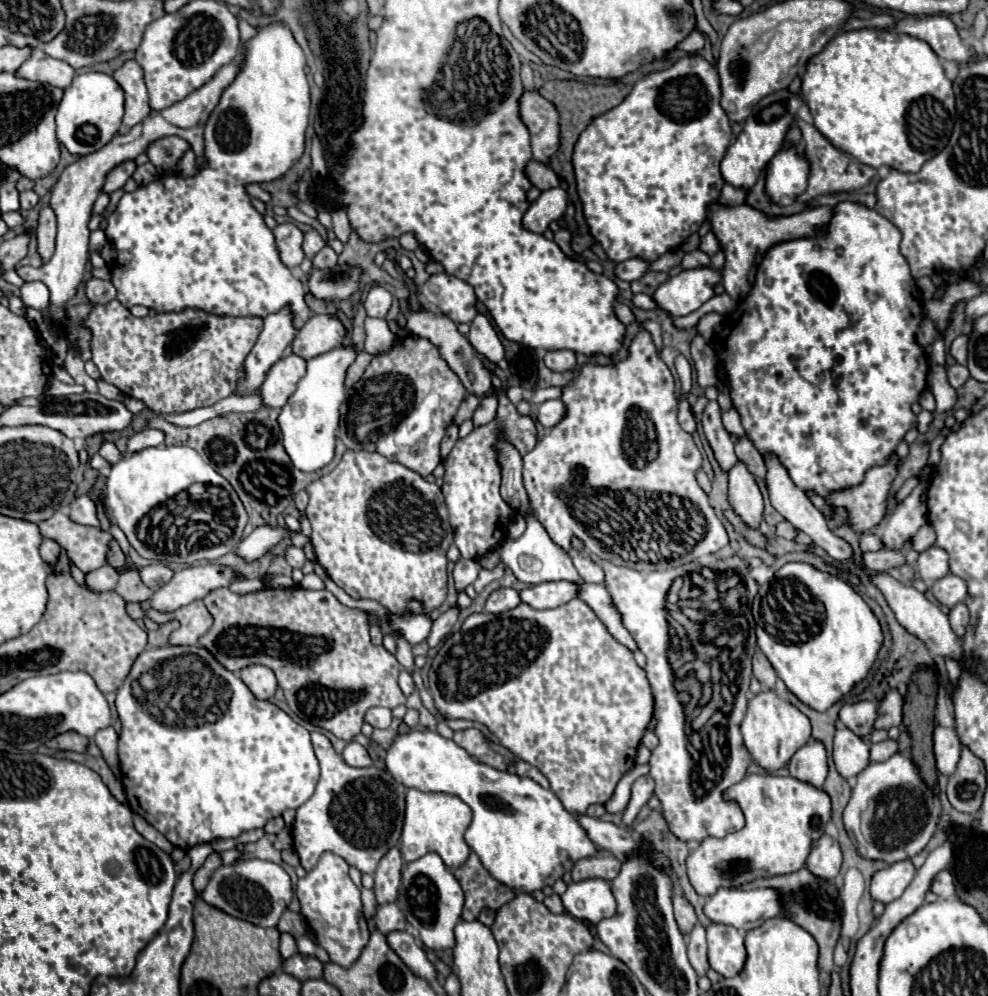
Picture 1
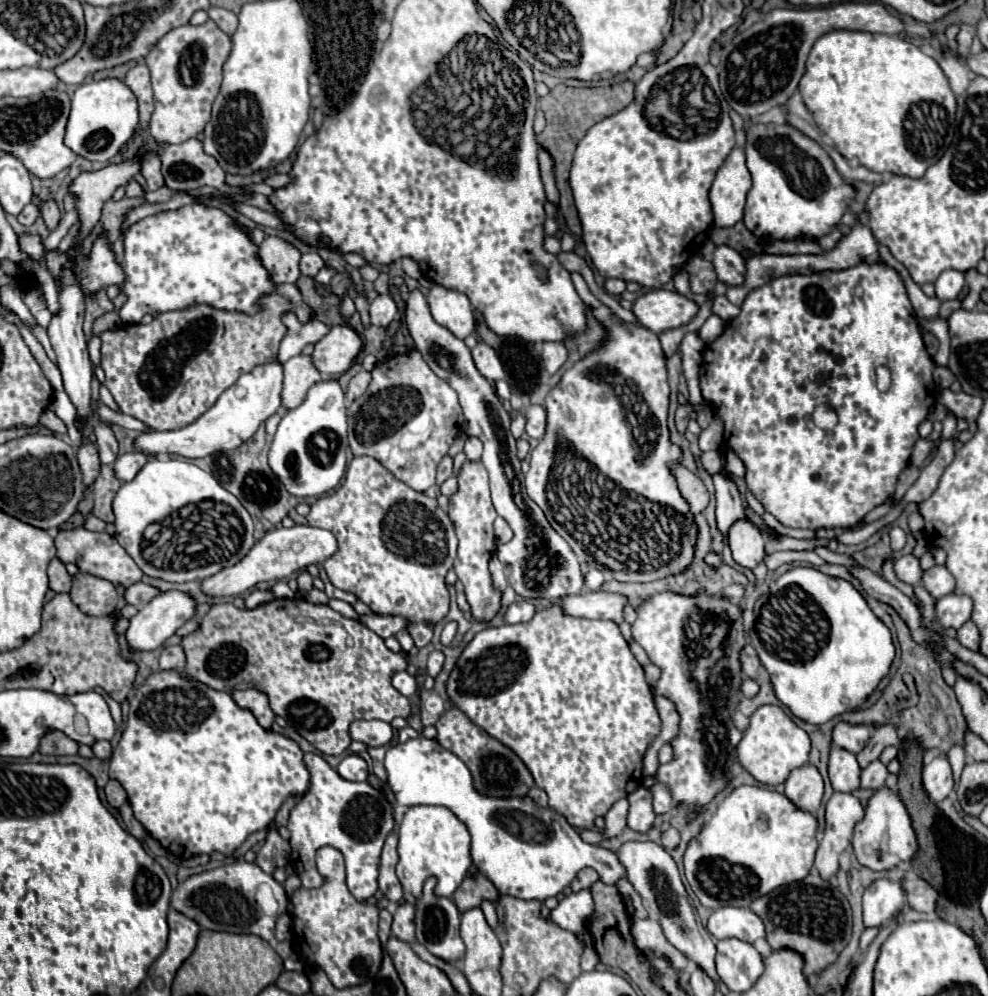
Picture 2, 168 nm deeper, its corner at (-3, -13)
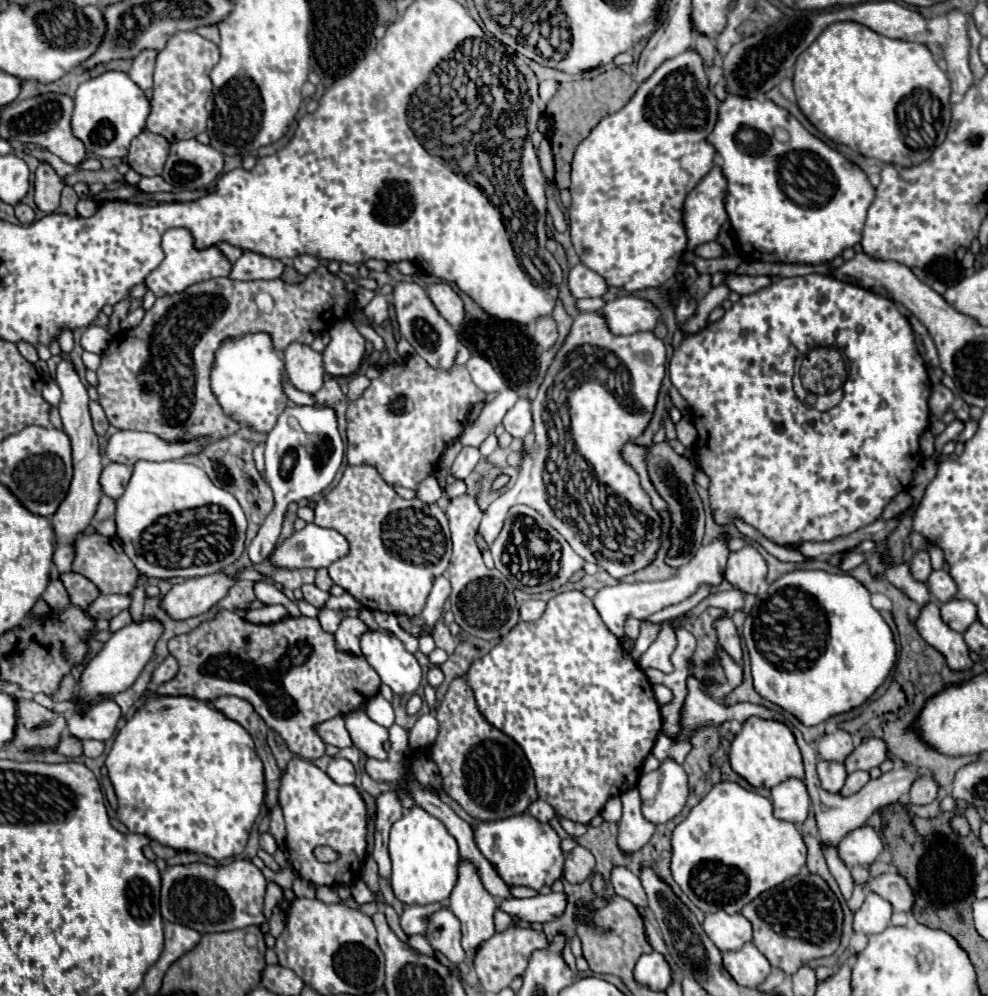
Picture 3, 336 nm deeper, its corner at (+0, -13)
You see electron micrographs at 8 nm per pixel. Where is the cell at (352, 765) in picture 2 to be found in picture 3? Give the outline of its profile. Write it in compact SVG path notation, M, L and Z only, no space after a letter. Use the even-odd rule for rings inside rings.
M334 757L326 769L326 773L330 775L330 779L334 779L336 783L354 783L356 781L356 769L348 759L338 759Z

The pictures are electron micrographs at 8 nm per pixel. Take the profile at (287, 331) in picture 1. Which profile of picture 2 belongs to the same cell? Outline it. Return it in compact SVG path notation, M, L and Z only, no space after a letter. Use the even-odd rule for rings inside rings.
M277 361L271 365L255 367L251 373L245 373L239 377L239 381L227 389L217 403L203 413L195 423L175 429L175 431L145 431L139 433L133 439L133 451L143 455L181 455L187 459L207 457L213 453L237 449L243 441L253 437L253 433L259 429L261 423L267 421L267 417L281 411L281 381L283 381L283 369Z

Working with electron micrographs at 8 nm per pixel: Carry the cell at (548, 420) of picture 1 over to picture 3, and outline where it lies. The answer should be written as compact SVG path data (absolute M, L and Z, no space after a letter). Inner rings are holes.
M518 399L516 405L506 413L504 427L512 437L524 439L532 431L532 409L528 399Z

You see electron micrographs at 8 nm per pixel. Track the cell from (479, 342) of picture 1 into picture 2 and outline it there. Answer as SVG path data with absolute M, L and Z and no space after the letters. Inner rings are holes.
M477 343L473 349L471 349L471 355L473 355L473 361L475 361L475 367L477 371L489 381L489 383L495 383L499 379L505 377L505 369L497 357L497 353L485 345L485 343Z

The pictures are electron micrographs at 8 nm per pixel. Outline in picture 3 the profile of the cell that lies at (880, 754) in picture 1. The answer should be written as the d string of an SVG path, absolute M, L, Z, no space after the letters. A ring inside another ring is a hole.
M856 771L856 773L850 773L840 793L842 793L842 795L854 795L854 793L858 793L868 781L870 781L870 773L868 773L868 771Z

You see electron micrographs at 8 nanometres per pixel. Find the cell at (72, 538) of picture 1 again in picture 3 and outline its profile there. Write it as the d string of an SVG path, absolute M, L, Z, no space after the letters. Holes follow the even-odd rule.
M98 533L76 537L76 557L72 561L72 571L90 579L100 589L100 593L132 593L138 579L138 571L122 551L118 539Z

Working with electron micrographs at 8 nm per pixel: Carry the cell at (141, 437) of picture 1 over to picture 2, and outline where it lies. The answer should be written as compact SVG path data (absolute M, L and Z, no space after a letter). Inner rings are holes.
M125 453L115 459L113 473L119 481L127 483L139 473L139 469L145 465L145 461L147 461L147 457L143 453Z

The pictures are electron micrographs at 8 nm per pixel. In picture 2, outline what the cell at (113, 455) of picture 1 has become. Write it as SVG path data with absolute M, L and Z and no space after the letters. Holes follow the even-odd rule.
M105 421L95 423L95 439L99 445L99 457L105 465L111 465L117 459L117 439L111 431L111 425Z

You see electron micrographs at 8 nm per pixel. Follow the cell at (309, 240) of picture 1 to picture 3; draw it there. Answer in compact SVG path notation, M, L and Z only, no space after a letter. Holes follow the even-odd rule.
M300 255L300 257L296 257L296 259L292 261L292 265L294 265L294 269L296 269L298 273L308 275L308 273L312 273L312 269L316 269L320 263L318 263L318 259L312 257L312 255Z

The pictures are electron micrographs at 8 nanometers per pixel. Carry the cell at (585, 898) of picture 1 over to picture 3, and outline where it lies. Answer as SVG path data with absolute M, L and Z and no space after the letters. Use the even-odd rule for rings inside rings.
M550 893L550 895L538 895L532 899L504 899L500 903L500 909L520 917L528 923L548 923L554 921L554 917L562 917L566 909L566 893Z

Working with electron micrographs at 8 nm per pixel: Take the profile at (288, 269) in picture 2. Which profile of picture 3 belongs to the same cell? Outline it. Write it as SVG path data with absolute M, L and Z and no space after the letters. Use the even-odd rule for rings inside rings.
M244 251L242 257L234 263L230 279L240 281L260 281L260 279L278 279L284 273L284 263L280 259L270 259L254 251Z

